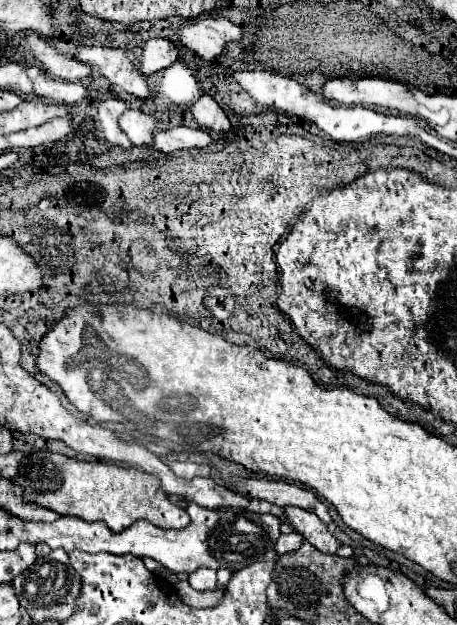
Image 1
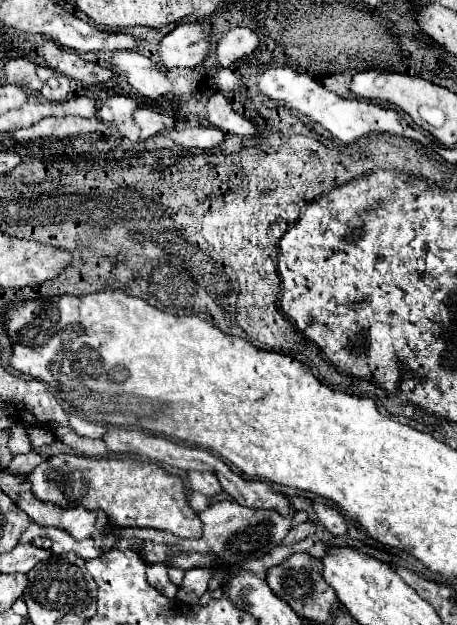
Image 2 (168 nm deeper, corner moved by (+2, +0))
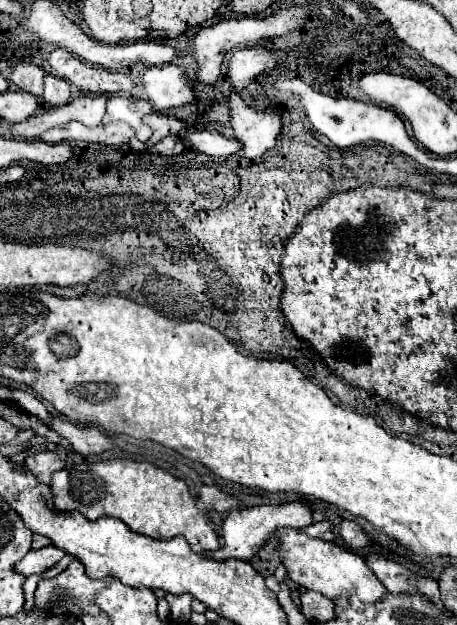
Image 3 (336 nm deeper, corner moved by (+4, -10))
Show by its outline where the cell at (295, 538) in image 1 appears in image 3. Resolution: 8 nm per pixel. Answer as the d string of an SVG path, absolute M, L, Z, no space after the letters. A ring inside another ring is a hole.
M322 521L322 523L312 523L310 527L302 529L306 535L310 537L320 537L324 541L332 541L334 539L334 533L332 533L332 525L328 521Z

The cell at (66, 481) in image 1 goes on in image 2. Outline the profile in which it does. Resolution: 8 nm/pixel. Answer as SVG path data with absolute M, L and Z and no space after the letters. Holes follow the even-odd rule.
M52 455L28 473L26 479L36 499L62 509L72 505L82 505L88 511L102 509L116 527L154 527L158 531L170 531L176 537L200 537L202 533L202 523L186 501L182 479L168 475L150 461Z

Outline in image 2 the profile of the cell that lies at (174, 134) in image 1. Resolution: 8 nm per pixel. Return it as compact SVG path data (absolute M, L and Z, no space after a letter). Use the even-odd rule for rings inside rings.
M192 127L192 129L180 129L180 131L164 131L162 135L186 149L190 147L212 149L220 141L224 141L224 133L216 127Z

